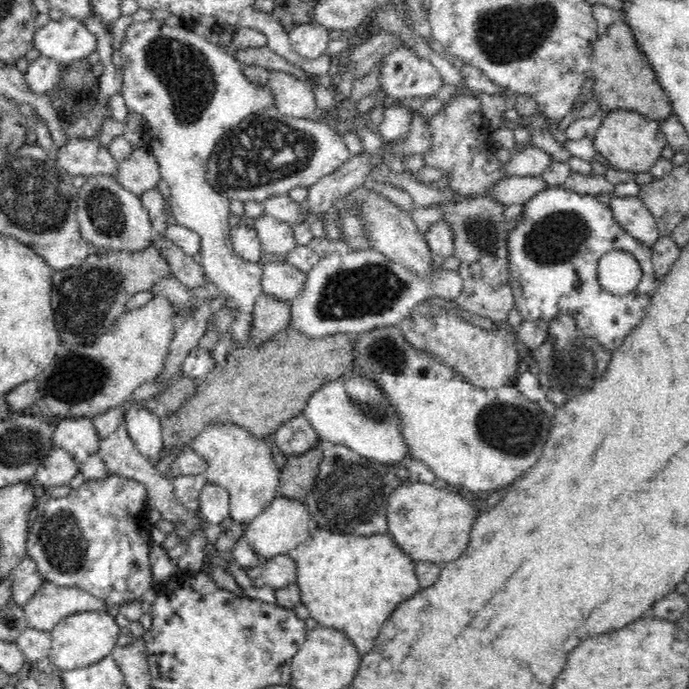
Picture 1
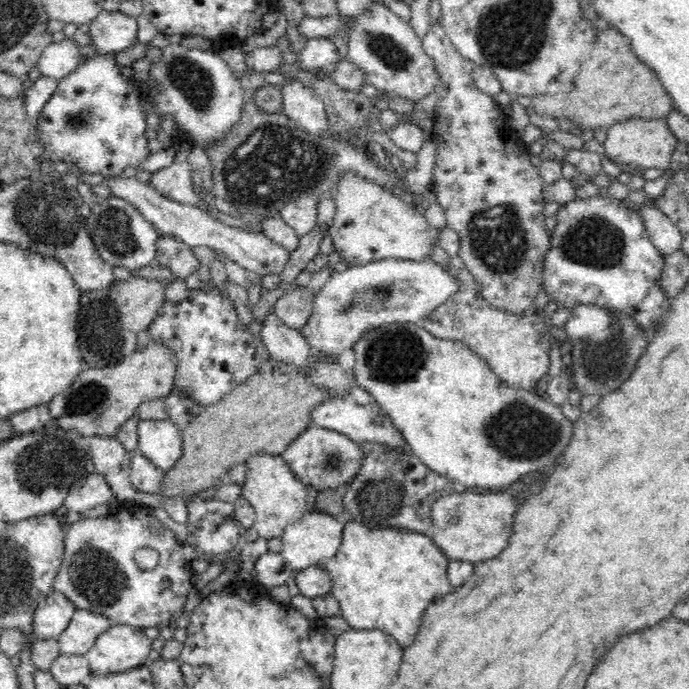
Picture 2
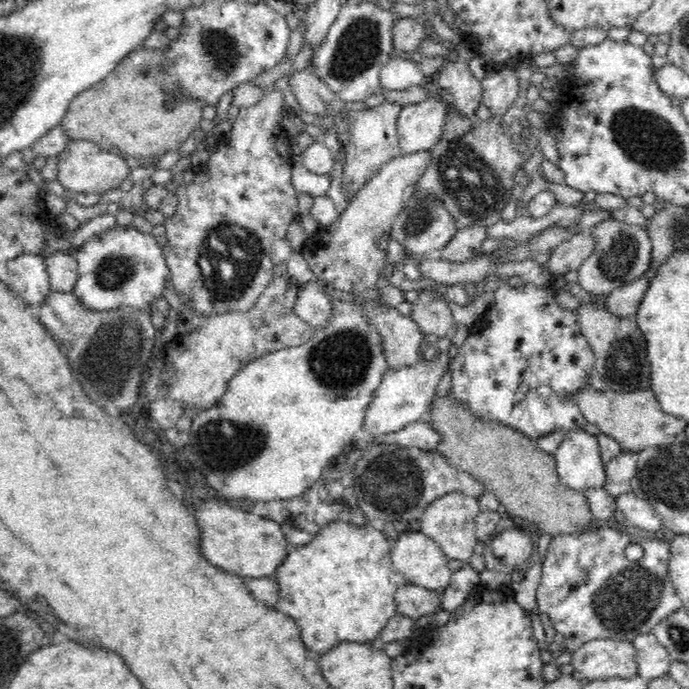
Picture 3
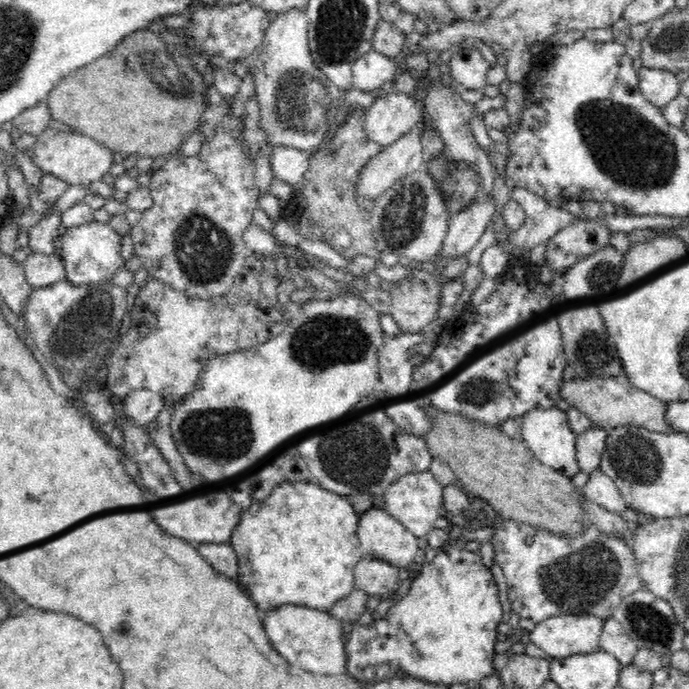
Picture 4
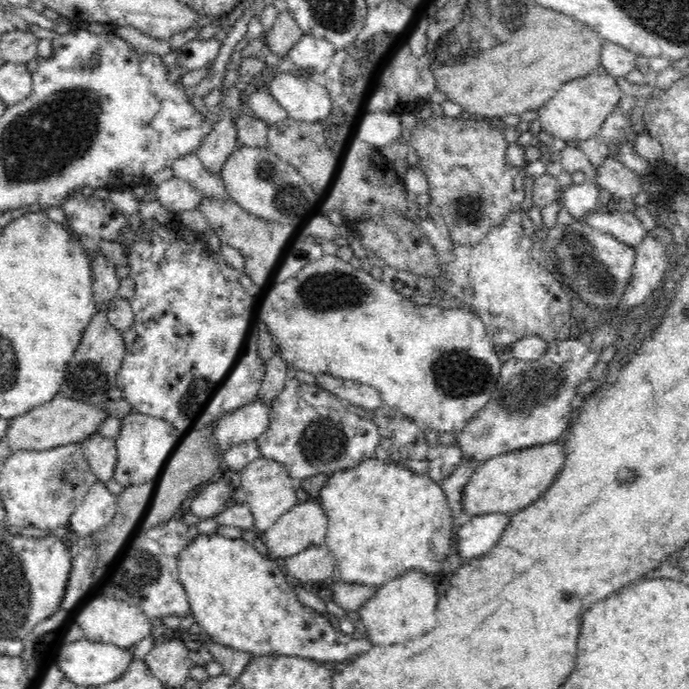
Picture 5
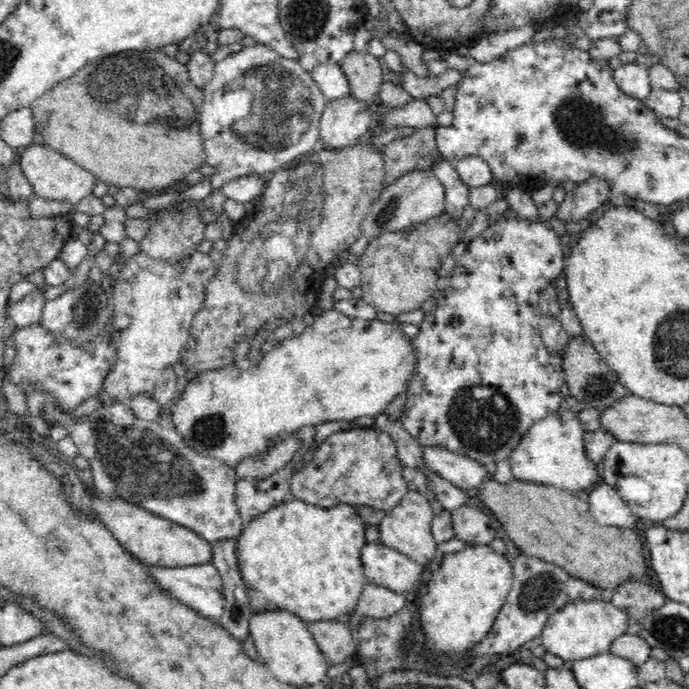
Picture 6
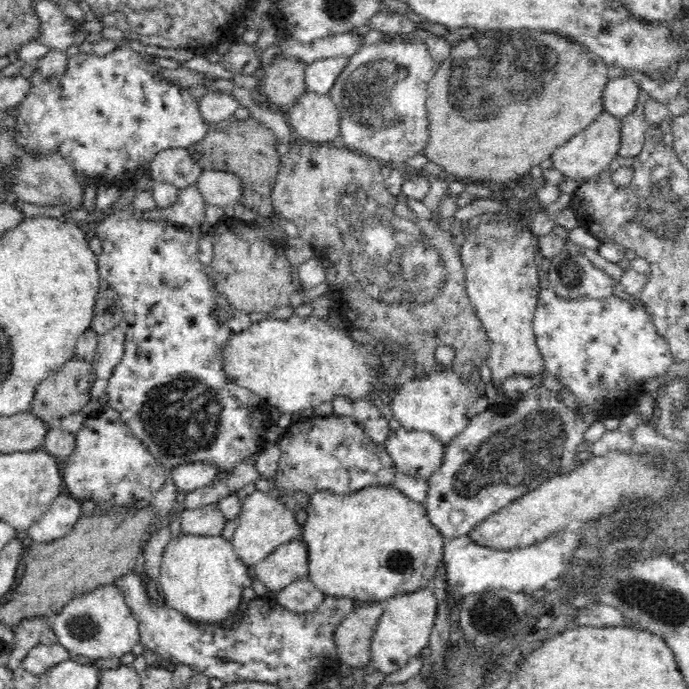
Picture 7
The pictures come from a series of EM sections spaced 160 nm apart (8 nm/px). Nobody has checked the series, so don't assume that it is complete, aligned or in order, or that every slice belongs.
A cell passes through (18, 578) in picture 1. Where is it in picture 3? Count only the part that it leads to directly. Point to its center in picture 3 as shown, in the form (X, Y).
(682, 636)

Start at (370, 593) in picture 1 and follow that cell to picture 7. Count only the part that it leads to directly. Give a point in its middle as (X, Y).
(371, 544)

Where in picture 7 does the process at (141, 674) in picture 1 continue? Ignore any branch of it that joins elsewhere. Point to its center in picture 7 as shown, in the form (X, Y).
(154, 682)

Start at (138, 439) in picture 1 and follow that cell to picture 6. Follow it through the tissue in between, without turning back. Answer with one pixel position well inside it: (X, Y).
(553, 455)

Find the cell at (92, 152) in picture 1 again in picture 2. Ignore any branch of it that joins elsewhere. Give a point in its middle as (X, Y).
(253, 253)

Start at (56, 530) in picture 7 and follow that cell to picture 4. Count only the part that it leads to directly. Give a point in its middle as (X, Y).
(600, 490)

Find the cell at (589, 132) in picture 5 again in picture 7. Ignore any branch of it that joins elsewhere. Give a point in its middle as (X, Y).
(587, 153)

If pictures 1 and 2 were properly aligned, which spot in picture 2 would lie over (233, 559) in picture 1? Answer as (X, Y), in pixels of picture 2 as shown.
(267, 569)

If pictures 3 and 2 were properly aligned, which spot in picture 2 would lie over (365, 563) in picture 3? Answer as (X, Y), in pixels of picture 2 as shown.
(360, 546)

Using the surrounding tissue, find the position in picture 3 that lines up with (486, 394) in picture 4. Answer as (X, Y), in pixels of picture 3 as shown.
(526, 423)

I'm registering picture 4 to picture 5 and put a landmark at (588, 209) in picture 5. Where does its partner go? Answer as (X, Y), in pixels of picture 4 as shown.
(86, 260)

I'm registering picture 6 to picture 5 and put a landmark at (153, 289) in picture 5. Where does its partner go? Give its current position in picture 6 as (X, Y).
(515, 293)

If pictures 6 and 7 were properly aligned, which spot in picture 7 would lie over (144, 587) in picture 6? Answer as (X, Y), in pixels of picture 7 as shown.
(534, 566)

